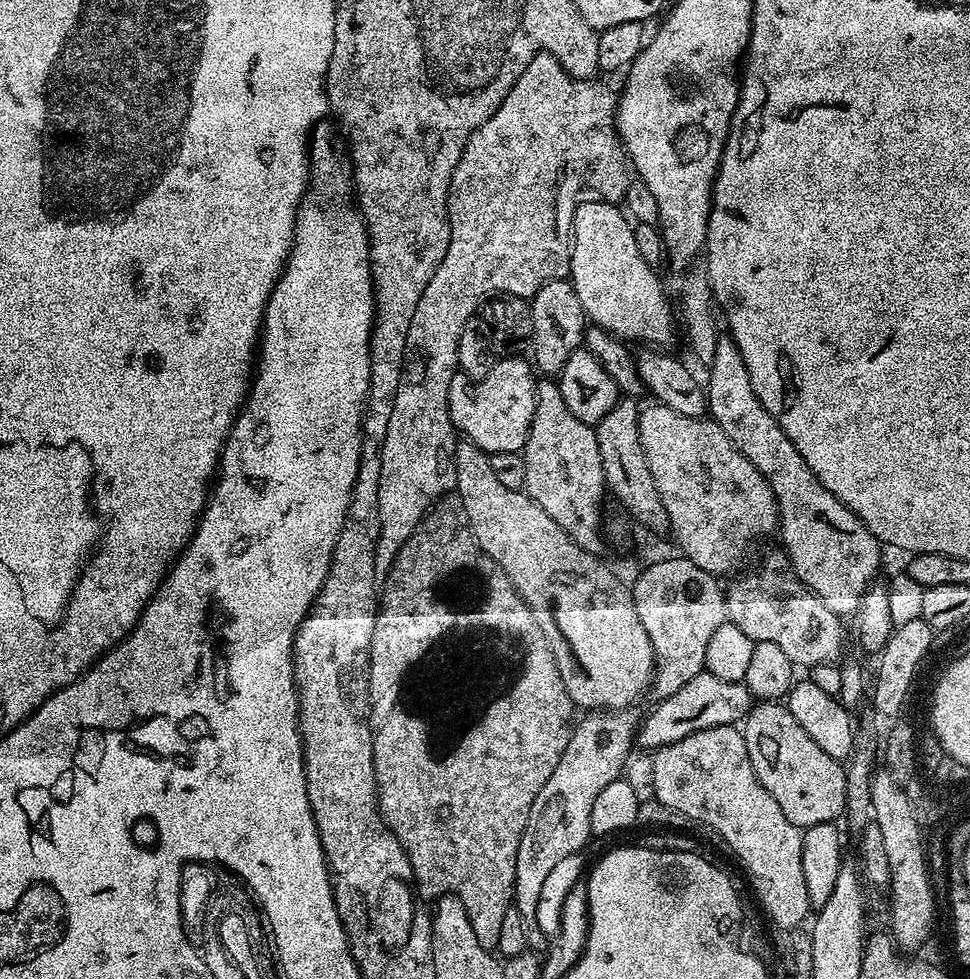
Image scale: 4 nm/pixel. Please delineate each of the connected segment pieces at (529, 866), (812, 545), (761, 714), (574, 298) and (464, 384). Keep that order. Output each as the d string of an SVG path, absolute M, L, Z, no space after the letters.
M596 710L585 715L588 717L571 729L568 745L562 758L558 758L558 766L554 766L554 774L546 778L546 786L538 790L538 798L534 798L534 806L530 806L530 818L522 842L518 842L512 899L526 922L528 942L533 949L540 950L546 944L535 913L542 886L550 870L562 858L585 851L584 843L592 836L590 810L594 810L594 801L610 782L621 779L633 755L632 744L634 748L638 736L638 716L634 713L632 710Z
M724 334L719 337L714 358L711 364L707 365L706 372L707 415L718 426L722 426L726 438L730 438L736 449L752 463L754 470L758 470L758 474L766 478L780 515L778 537L780 536L781 542L784 543L781 544L782 551L787 554L794 574L814 594L818 594L818 598L822 598L822 602L826 602L826 606L830 606L836 616L851 617L859 610L864 593L877 579L876 571L880 568L882 551L880 541L874 534L870 534L870 530L860 521L859 516L854 515L845 504L838 502L838 498L834 498L834 494L830 494L830 490L826 490L826 486L822 486L822 482L814 478L814 470L810 470L802 454L794 450L794 442L786 438L786 430L782 430L770 410L766 410L762 402L758 402L754 386L750 386L750 374L746 374L746 362L742 362L742 354L738 354L738 346L731 336Z
M780 702L753 703L748 715L742 721L742 731L746 738L746 754L750 754L750 766L754 766L754 774L758 778L758 782L762 782L762 786L766 786L770 798L774 798L774 802L778 802L782 814L786 814L786 818L790 818L790 822L794 822L794 826L803 830L810 826L839 821L844 816L845 765L839 760L830 758L830 754L826 754L826 750L821 750L811 740L810 734L806 734L806 730L802 730L802 726L798 726L794 714L790 714L787 706Z
M571 279L546 280L530 300L531 359L535 367L544 374L558 374L572 351L583 345L585 327L586 317L582 310L582 302L578 302L578 294Z
M508 356L505 360L503 357L497 359L486 378L470 382L467 376L457 374L450 382L448 409L452 424L484 452L524 451L536 409L538 379L533 365L525 360L520 356Z

